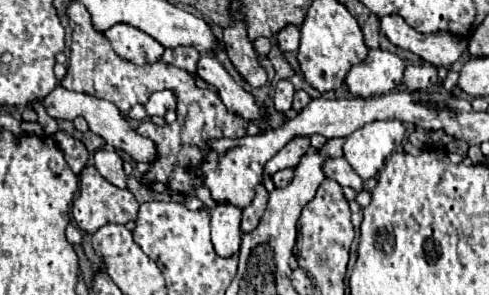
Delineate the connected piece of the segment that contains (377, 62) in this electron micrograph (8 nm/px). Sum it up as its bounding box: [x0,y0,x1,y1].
[345,49,405,97]

